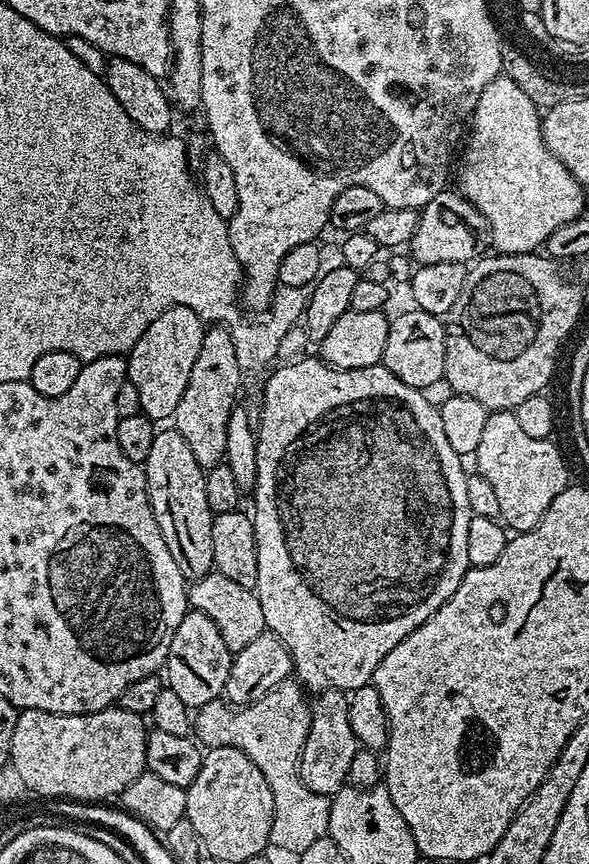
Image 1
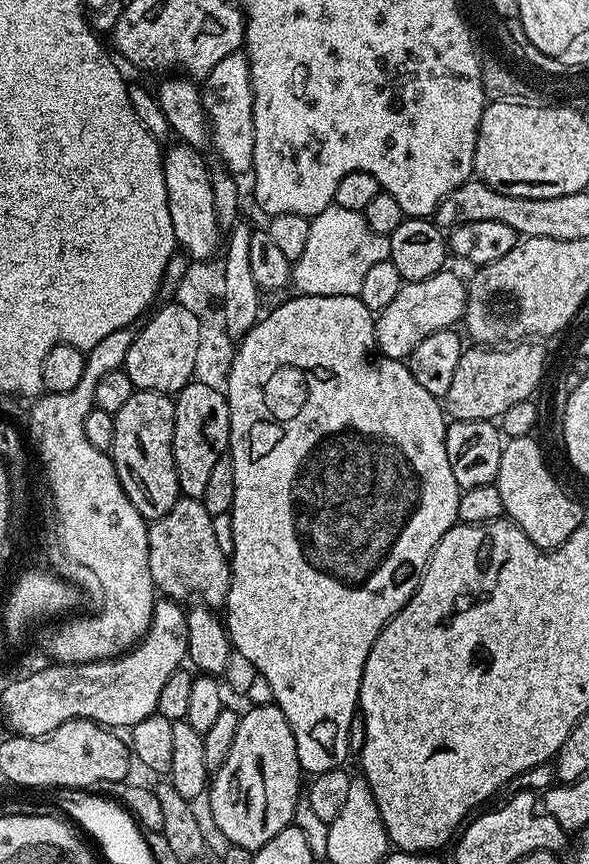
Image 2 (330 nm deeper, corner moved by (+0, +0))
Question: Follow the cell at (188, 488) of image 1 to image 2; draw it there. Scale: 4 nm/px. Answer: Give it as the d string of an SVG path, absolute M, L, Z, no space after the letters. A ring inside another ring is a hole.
M133 391L131 398L122 405L122 410L114 413L114 442L112 443L112 465L118 474L118 482L122 482L122 490L126 490L126 498L134 502L138 514L151 522L162 518L176 500L182 496L178 486L178 474L174 466L174 414L176 413L175 399L167 392Z

